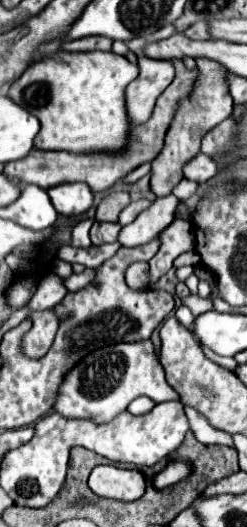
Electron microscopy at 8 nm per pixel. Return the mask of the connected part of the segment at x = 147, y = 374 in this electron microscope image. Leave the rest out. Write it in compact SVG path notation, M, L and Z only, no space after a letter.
M151 340L111 344L89 354L65 378L55 402L55 412L67 418L89 418L103 424L123 412L129 402L139 396L149 396L153 402L179 400L177 392L165 380L163 366L155 356Z

